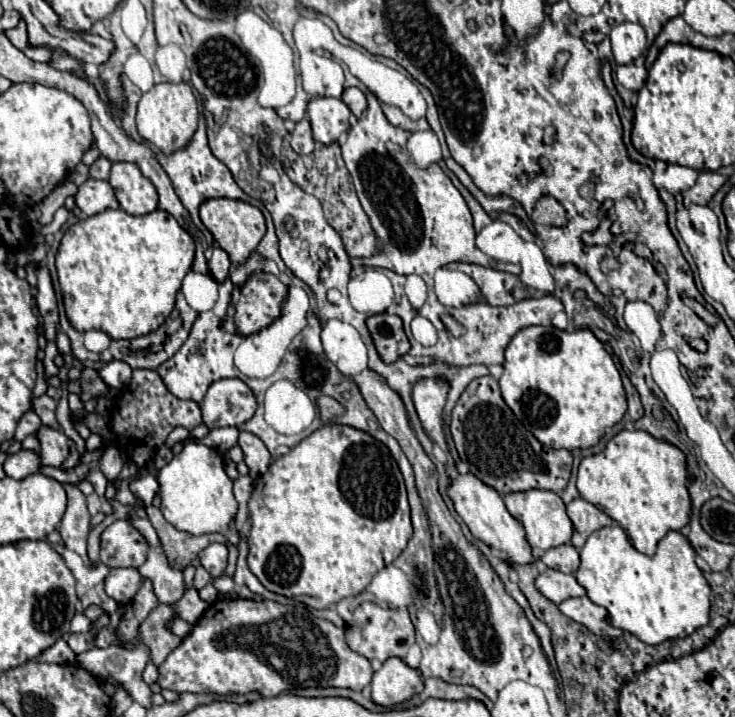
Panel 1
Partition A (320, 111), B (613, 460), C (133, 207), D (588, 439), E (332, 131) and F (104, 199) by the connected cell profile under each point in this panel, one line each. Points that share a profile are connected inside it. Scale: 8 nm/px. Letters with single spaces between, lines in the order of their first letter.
A E
B
C
D
F

